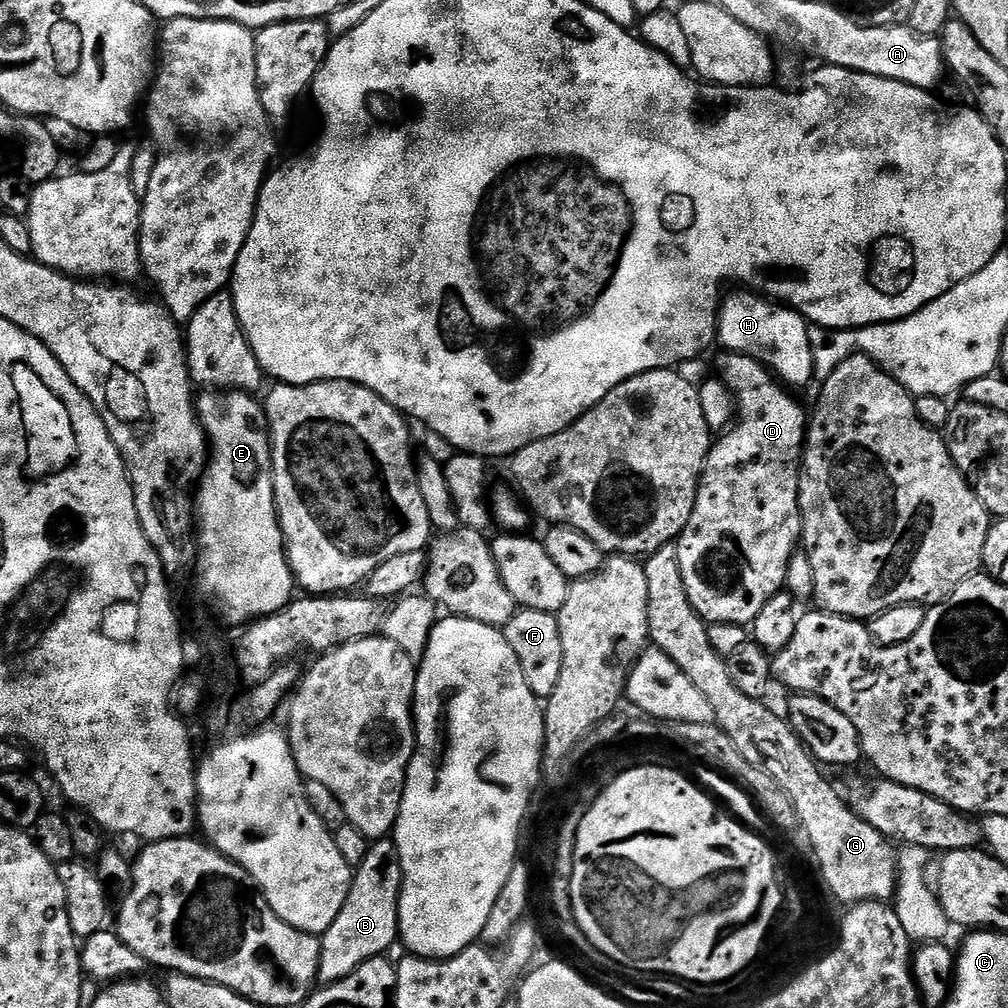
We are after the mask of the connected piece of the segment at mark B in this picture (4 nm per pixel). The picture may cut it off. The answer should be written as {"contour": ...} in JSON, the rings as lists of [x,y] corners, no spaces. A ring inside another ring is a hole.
{"contour":[[[381,838],[369,847],[366,862],[355,869],[350,894],[338,910],[338,918],[320,936],[320,965],[318,980],[321,985],[336,984],[354,974],[358,966],[370,962],[375,956],[384,956],[400,934],[400,888],[404,875],[396,845],[391,839]]]}

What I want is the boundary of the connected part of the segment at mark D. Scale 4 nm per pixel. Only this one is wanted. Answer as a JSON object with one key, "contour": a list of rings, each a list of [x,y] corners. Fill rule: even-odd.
{"contour":[[[724,352],[721,360],[714,364],[720,373],[719,379],[728,387],[734,401],[734,420],[731,425],[713,443],[708,451],[708,457],[704,463],[704,472],[700,476],[698,494],[694,502],[694,514],[690,514],[690,522],[686,522],[686,530],[682,530],[680,539],[675,541],[678,550],[678,566],[682,566],[682,582],[686,582],[686,594],[694,606],[694,610],[708,624],[721,624],[730,622],[731,624],[751,625],[754,618],[758,618],[758,610],[770,602],[784,588],[786,578],[786,566],[790,566],[790,558],[798,550],[801,543],[800,531],[802,530],[802,518],[800,517],[800,462],[804,454],[804,437],[806,435],[806,408],[800,404],[795,404],[786,391],[785,385],[781,384],[764,365],[759,364],[754,358],[743,356],[737,352]]]}

